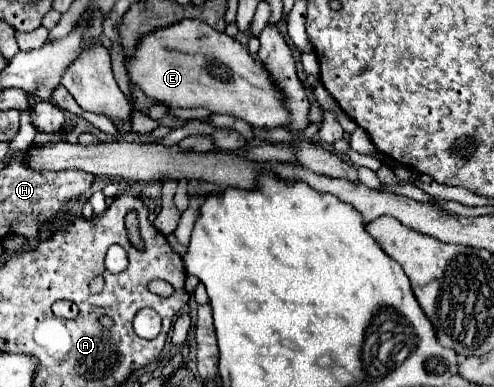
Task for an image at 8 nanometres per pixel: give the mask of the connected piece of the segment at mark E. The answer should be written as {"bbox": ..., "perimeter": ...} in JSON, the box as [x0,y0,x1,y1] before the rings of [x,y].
{"bbox":[125,18,291,130],"perimeter":[[[187,18],[177,24],[145,34],[137,44],[135,54],[127,60],[125,66],[127,66],[129,80],[133,86],[137,86],[147,98],[157,100],[159,104],[165,104],[171,110],[207,108],[213,114],[229,114],[233,118],[245,120],[251,126],[267,128],[267,130],[289,126],[291,112],[285,106],[285,94],[275,84],[273,76],[269,76],[265,64],[261,60],[255,60],[241,42],[227,36],[225,32],[213,30],[205,22]]]}

